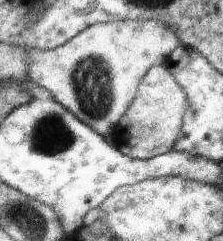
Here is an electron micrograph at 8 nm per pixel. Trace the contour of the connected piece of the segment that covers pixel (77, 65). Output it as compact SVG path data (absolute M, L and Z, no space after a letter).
M131 20L111 21L107 23L95 23L82 30L65 44L54 49L43 50L37 46L22 46L29 54L31 60L30 80L43 86L49 91L50 96L55 99L65 110L75 114L77 119L91 126L102 137L109 136L109 132L121 122L125 112L129 110L135 90L139 82L143 80L145 72L155 65L165 64L169 54L179 46L175 32L155 20Z

